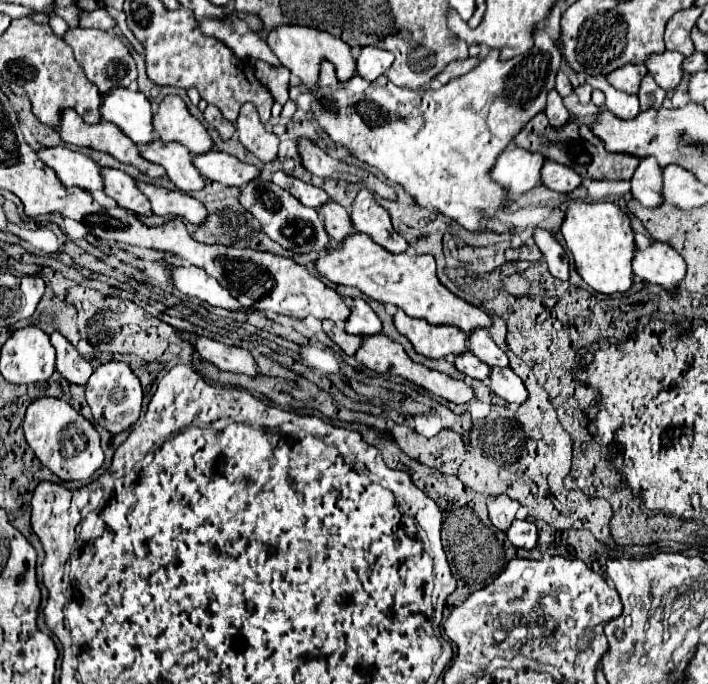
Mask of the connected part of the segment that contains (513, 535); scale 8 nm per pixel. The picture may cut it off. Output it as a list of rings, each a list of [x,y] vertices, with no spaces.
[[[516,519],[506,535],[508,535],[508,541],[516,547],[534,549],[538,543],[538,527],[532,521],[518,521]]]

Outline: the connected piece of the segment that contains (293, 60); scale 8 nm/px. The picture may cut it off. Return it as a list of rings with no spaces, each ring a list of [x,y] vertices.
[[[280,27],[280,29],[276,29],[268,35],[266,43],[276,53],[280,63],[286,69],[290,69],[290,73],[304,87],[308,87],[312,91],[320,91],[318,75],[320,75],[320,63],[322,61],[330,61],[334,65],[338,81],[348,81],[348,79],[358,75],[356,73],[356,57],[352,55],[352,47],[346,45],[342,39],[336,39],[334,35],[326,33],[326,31],[318,31],[318,29],[312,29],[312,27]]]

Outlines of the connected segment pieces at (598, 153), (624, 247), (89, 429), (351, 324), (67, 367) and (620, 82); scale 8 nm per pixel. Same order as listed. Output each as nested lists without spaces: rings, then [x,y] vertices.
[[[538,113],[518,135],[518,139],[514,139],[514,143],[518,147],[530,149],[530,151],[540,151],[546,155],[546,159],[562,163],[572,167],[574,171],[578,171],[578,175],[582,175],[584,179],[592,179],[592,181],[602,181],[602,179],[632,179],[640,159],[632,157],[632,155],[612,155],[610,151],[604,149],[604,143],[598,141],[594,137],[594,133],[590,131],[588,125],[578,123],[578,121],[570,121],[566,127],[562,129],[550,129],[550,123],[546,119],[544,113]]]
[[[572,201],[562,225],[562,235],[566,247],[574,255],[576,271],[596,293],[626,293],[632,287],[632,259],[636,251],[634,231],[628,215],[618,205],[608,201]]]
[[[42,397],[30,403],[24,419],[24,435],[38,461],[62,481],[88,481],[104,463],[98,431],[62,399]]]
[[[354,299],[352,315],[346,321],[346,333],[362,335],[362,337],[382,333],[380,317],[370,309],[370,305],[364,299]]]
[[[52,333],[52,347],[56,349],[56,369],[74,385],[86,385],[92,375],[92,365],[76,351],[76,347],[60,333]]]
[[[624,65],[618,71],[614,71],[614,75],[608,75],[606,79],[610,81],[610,85],[626,91],[626,93],[638,93],[640,81],[642,77],[648,73],[646,65]]]

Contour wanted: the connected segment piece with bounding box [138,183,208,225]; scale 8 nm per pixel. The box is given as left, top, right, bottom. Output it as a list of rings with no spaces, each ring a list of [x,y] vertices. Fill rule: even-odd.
[[[138,183],[138,187],[142,187],[142,191],[148,195],[150,203],[152,203],[152,211],[156,215],[184,217],[194,225],[204,225],[208,219],[206,207],[198,199],[190,197],[188,193],[162,189],[162,187],[154,187],[148,183]]]

